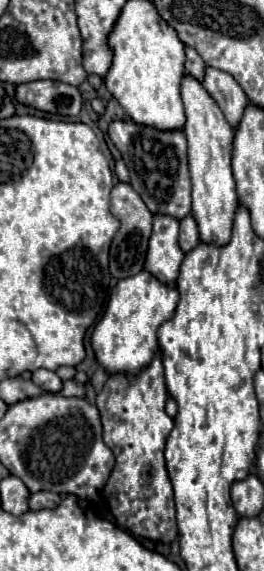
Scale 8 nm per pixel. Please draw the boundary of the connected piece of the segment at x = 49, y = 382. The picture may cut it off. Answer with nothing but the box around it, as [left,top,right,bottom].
[31,370,63,392]

